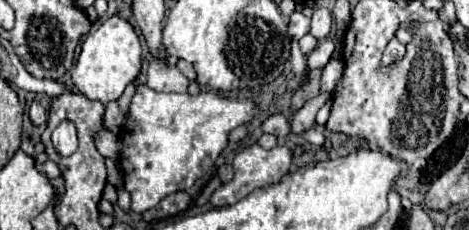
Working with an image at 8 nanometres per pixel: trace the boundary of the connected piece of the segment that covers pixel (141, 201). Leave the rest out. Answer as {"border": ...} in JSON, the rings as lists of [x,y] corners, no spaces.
{"border":[[[139,84],[137,92],[131,100],[127,122],[121,130],[123,154],[121,154],[121,170],[125,190],[131,194],[131,210],[143,214],[153,208],[165,196],[177,190],[189,190],[197,178],[201,178],[217,160],[221,150],[227,146],[229,132],[241,124],[247,124],[255,116],[255,104],[251,100],[229,100],[213,92],[201,92],[197,96],[191,94],[167,94],[155,92],[147,84]]]}

